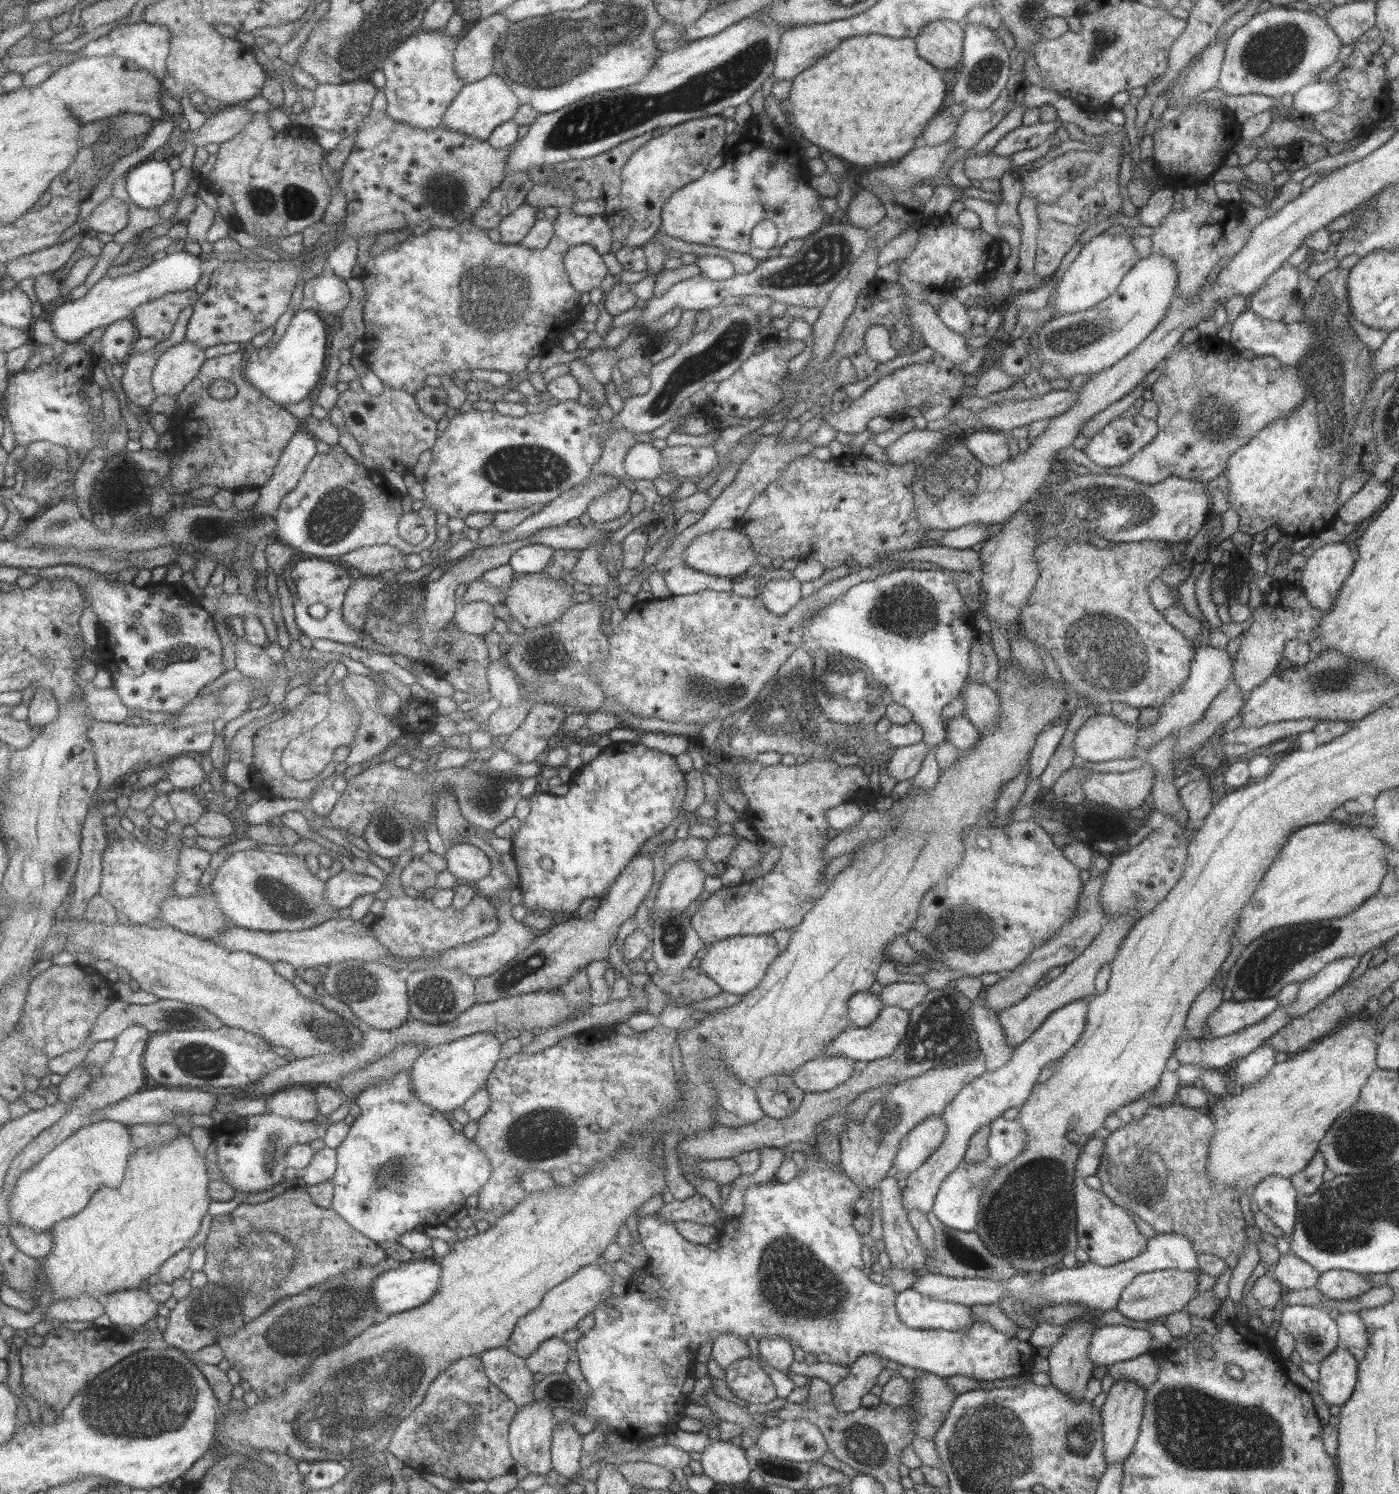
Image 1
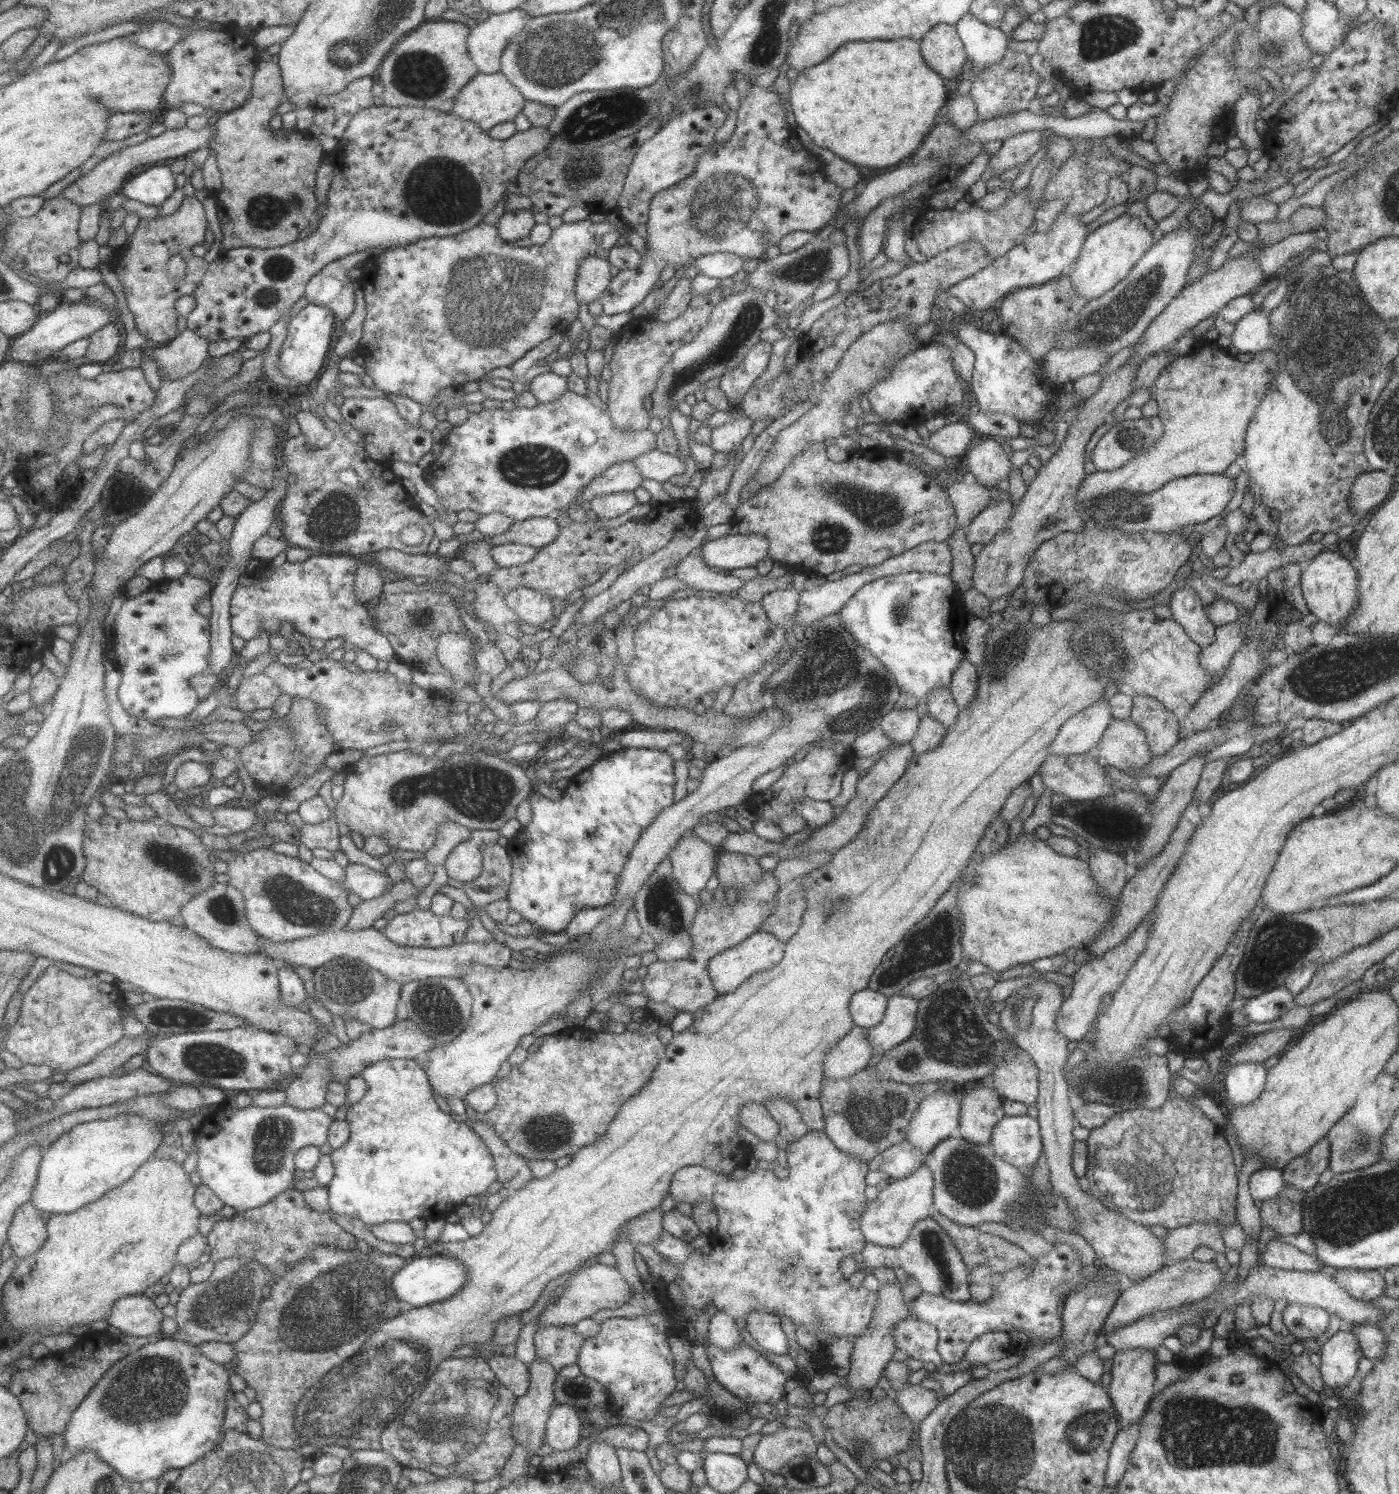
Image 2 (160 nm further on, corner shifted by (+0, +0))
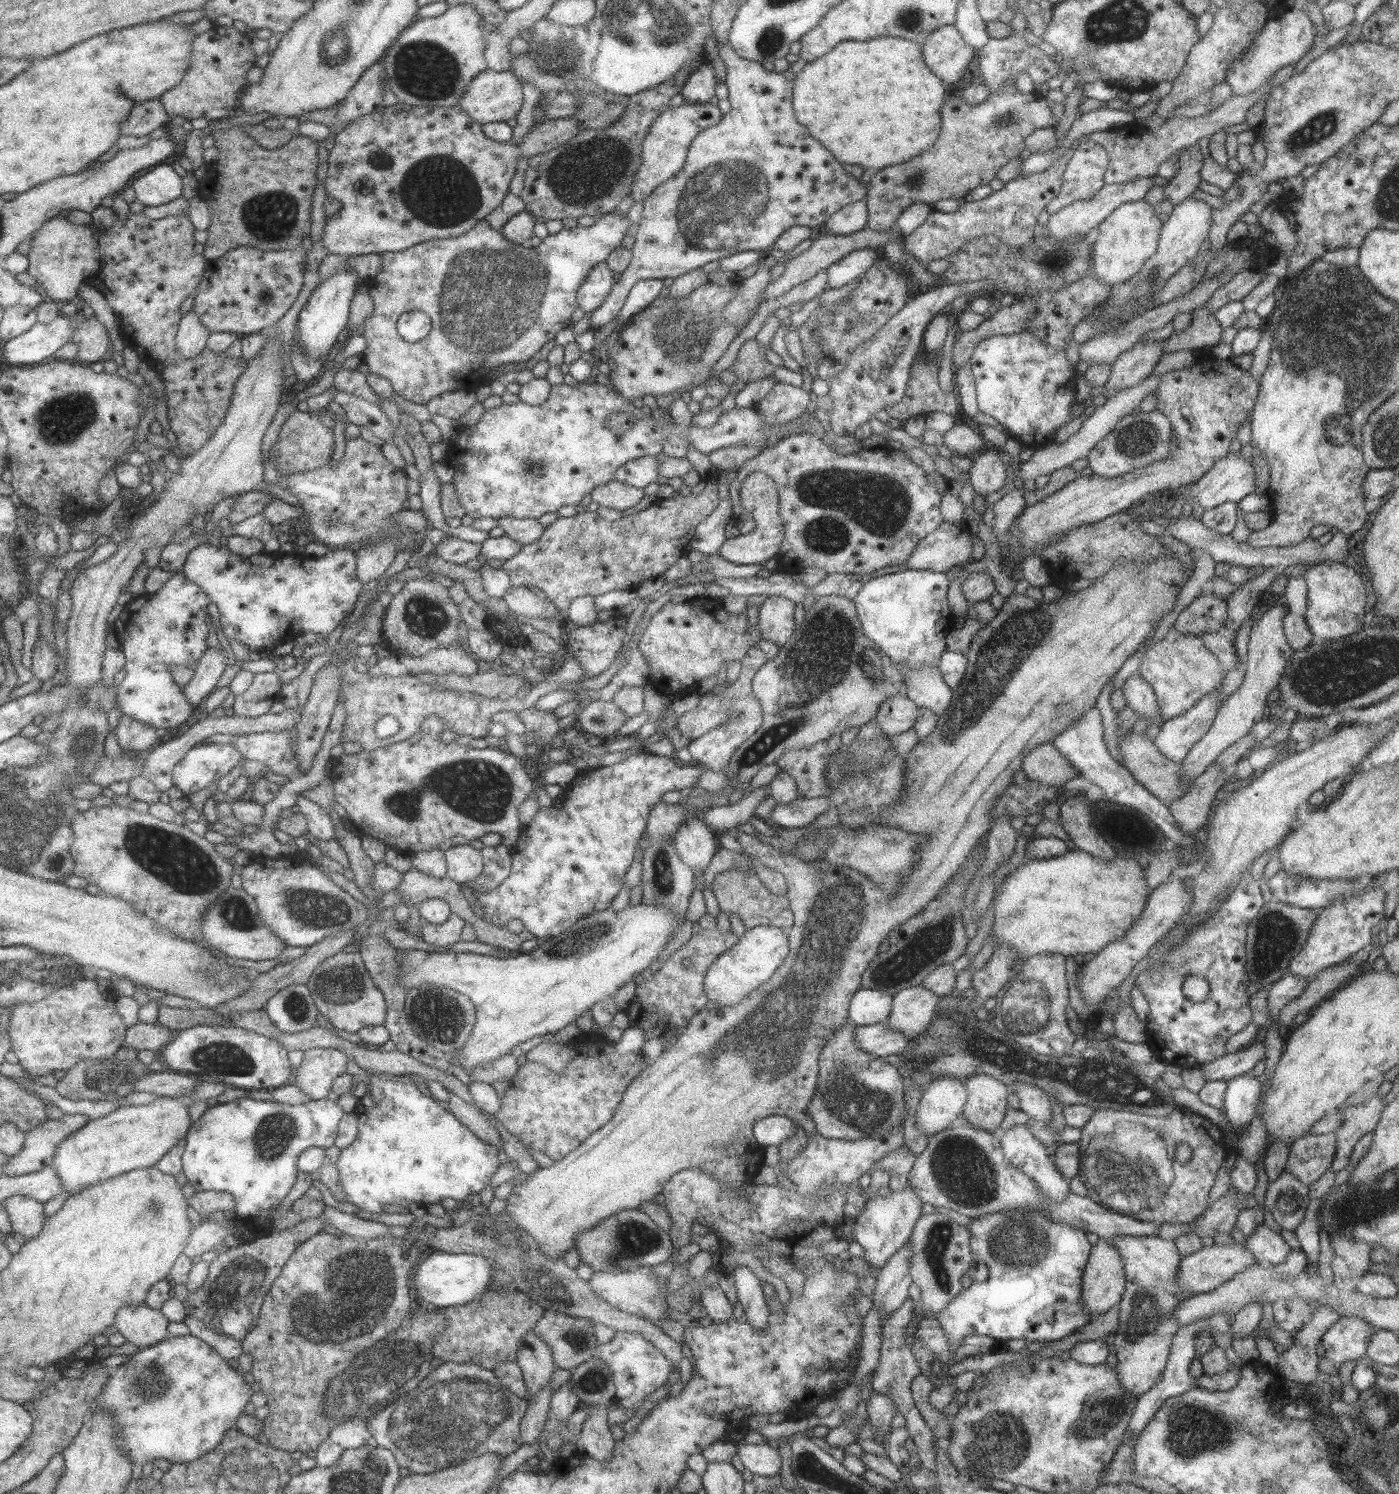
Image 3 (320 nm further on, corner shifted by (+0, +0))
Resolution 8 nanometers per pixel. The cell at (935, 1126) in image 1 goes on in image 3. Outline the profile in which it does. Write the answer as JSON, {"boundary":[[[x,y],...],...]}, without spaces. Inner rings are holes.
{"boundary":[[[937,1075],[924,1088],[914,1114],[915,1128],[929,1137],[953,1126],[966,1103],[964,1081],[949,1075]]]}

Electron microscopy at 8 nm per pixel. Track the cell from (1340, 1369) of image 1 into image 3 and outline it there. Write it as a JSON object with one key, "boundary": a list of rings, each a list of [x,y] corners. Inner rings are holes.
{"boundary":[[[1341,1316],[1321,1336],[1324,1355],[1331,1363],[1365,1358],[1366,1348],[1375,1327],[1357,1316]]]}

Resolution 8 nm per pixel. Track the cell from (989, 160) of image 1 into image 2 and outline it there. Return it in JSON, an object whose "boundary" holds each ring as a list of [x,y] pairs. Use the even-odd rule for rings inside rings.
{"boundary":[[[1027,131],[1005,137],[1000,148],[989,155],[985,176],[998,176],[1004,170],[1023,164],[1040,150],[1043,144],[1042,131]]]}

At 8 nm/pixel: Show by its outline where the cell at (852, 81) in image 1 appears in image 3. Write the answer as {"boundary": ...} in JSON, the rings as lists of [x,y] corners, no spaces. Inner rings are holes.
{"boundary":[[[952,24],[936,28],[921,45],[888,36],[876,36],[873,40],[842,40],[823,58],[807,61],[796,74],[792,90],[795,118],[839,163],[879,169],[905,162],[935,142],[940,131],[939,108],[945,96],[943,86],[951,88],[959,82],[973,58],[973,49]]]}

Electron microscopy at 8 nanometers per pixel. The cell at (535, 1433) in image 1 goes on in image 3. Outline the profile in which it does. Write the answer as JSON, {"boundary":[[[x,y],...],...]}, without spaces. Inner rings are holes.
{"boundary":[[[533,1330],[520,1338],[515,1361],[522,1370],[529,1402],[541,1387],[549,1383],[556,1364],[547,1344]]]}

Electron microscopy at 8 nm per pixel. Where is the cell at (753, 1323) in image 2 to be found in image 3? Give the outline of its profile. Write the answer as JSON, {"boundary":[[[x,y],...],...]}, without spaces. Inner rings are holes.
{"boundary":[[[745,1265],[737,1267],[732,1276],[737,1299],[743,1308],[745,1323],[763,1330],[766,1327],[767,1316],[771,1313],[767,1309],[759,1279]]]}

